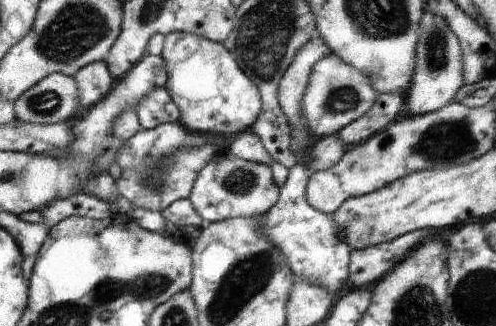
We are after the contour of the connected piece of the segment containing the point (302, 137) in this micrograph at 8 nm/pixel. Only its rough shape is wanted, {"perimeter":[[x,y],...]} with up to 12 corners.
{"perimeter":[[314,37],[279,81],[277,98],[292,127],[293,152],[312,133],[302,115],[311,71],[332,53]]}

